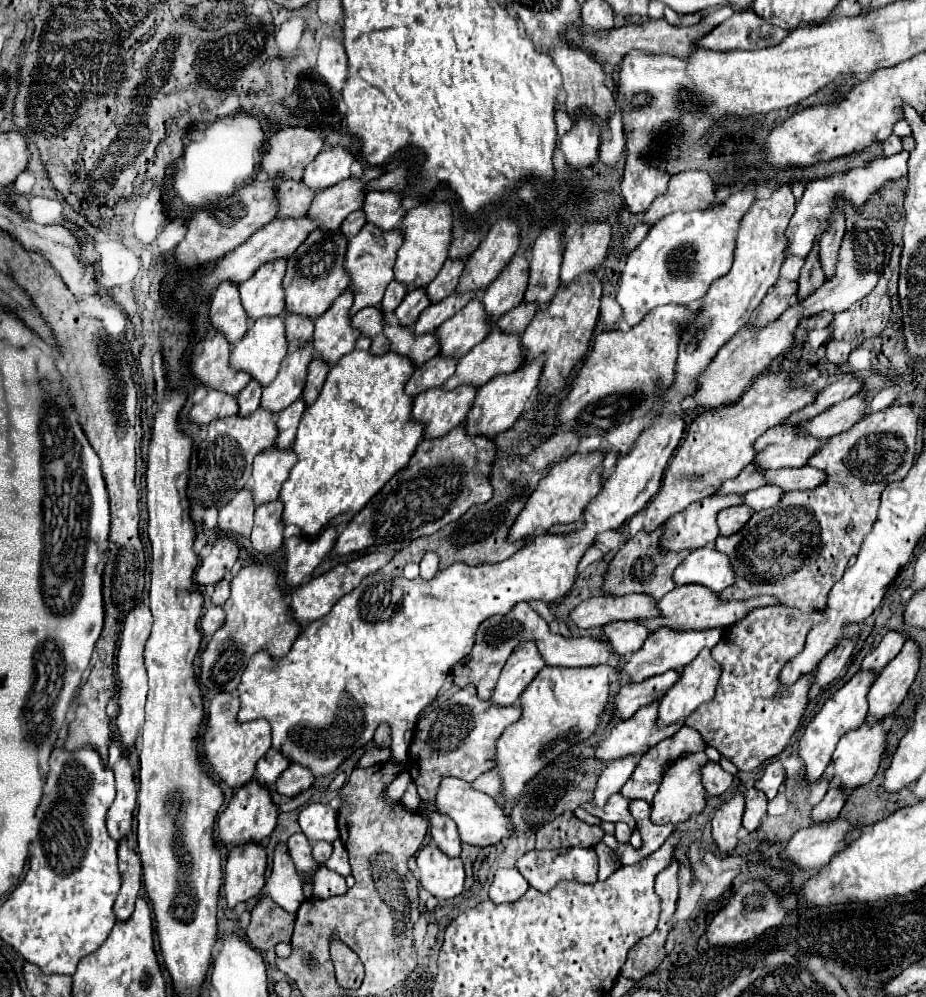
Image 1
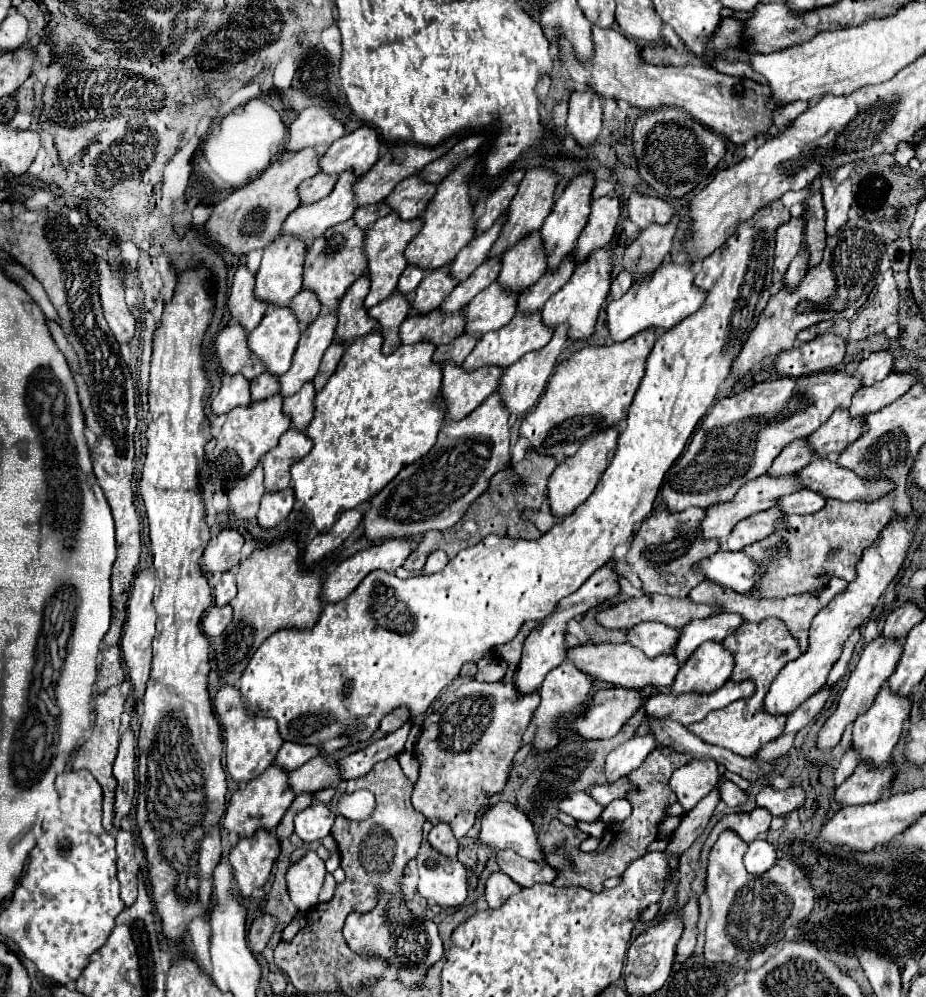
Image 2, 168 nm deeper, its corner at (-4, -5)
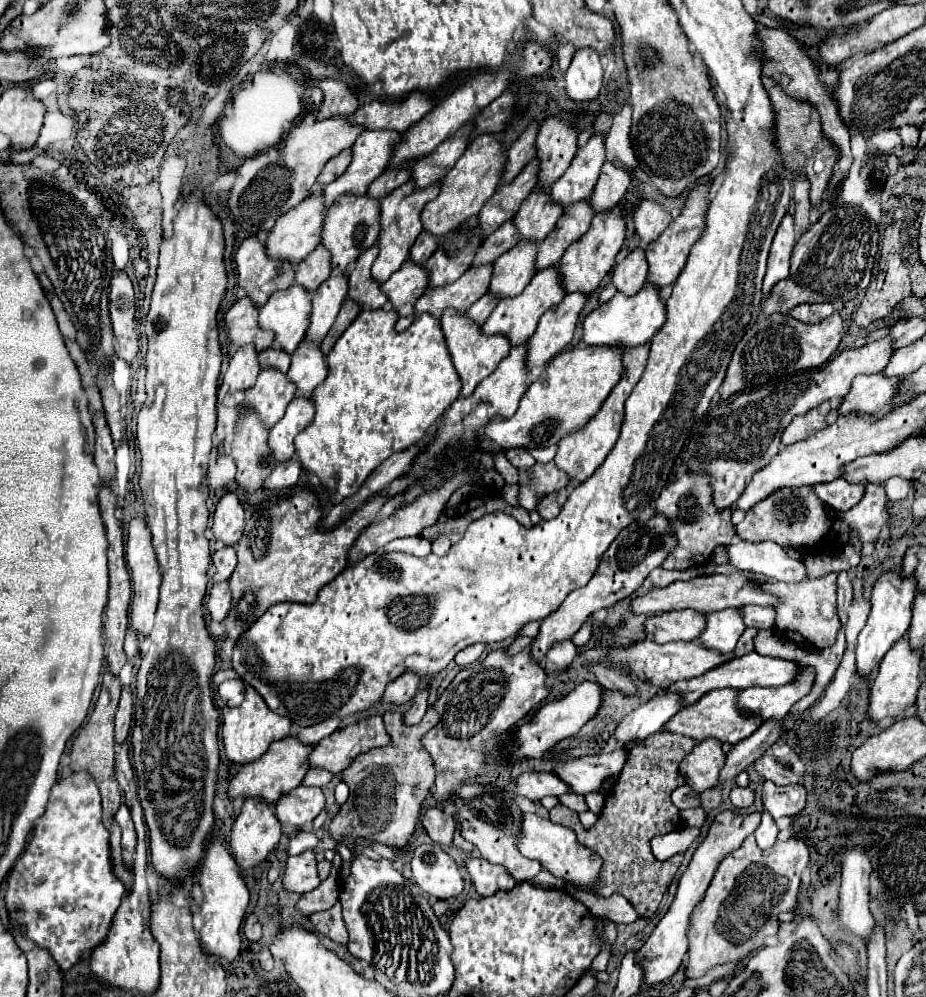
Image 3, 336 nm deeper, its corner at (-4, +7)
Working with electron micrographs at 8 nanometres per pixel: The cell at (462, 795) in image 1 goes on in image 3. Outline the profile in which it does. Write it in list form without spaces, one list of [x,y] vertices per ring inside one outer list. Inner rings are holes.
[[[523,813],[521,829],[517,833],[517,847],[525,857],[541,861],[541,865],[547,871],[551,871],[555,877],[567,879],[567,881],[575,883],[577,887],[583,887],[583,889],[595,887],[597,873],[601,869],[601,857],[597,853],[589,851],[587,847],[583,847],[577,841],[575,833],[569,831],[567,827],[557,825],[553,821],[547,821],[547,819],[541,819],[535,813]]]

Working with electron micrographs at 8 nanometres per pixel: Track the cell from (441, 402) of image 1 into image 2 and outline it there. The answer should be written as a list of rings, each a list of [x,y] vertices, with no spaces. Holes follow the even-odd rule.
[[[455,361],[443,363],[443,399],[447,405],[445,419],[457,421],[477,409],[487,395],[499,387],[499,379],[505,371],[501,367],[481,367],[481,371],[463,371]]]

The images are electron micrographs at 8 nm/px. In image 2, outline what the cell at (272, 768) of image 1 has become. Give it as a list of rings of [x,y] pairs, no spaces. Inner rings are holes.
[[[283,743],[281,751],[277,753],[275,763],[279,767],[283,767],[285,771],[293,771],[297,767],[301,767],[303,763],[307,763],[309,759],[317,757],[321,753],[321,747],[317,745],[297,745],[297,743]]]

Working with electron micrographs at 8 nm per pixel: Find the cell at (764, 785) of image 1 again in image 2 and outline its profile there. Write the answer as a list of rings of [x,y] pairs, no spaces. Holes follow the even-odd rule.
[[[763,787],[757,795],[757,807],[767,809],[773,817],[787,815],[795,809],[801,809],[805,803],[805,791],[803,787],[789,787],[783,791],[777,791],[773,787]]]

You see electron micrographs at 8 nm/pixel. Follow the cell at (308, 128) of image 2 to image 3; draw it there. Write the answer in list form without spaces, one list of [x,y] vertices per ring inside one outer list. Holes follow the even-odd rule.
[[[323,79],[317,85],[323,91],[323,103],[317,115],[321,115],[321,119],[329,119],[329,117],[351,117],[357,109],[357,97],[353,95],[353,91],[337,79]]]

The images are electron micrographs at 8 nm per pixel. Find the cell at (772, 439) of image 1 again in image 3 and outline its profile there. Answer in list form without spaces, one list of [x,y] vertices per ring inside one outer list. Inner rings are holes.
[[[881,373],[855,377],[849,393],[843,397],[843,401],[835,405],[837,415],[849,415],[859,411],[867,415],[881,415],[891,405],[897,381],[899,379],[889,379]]]

